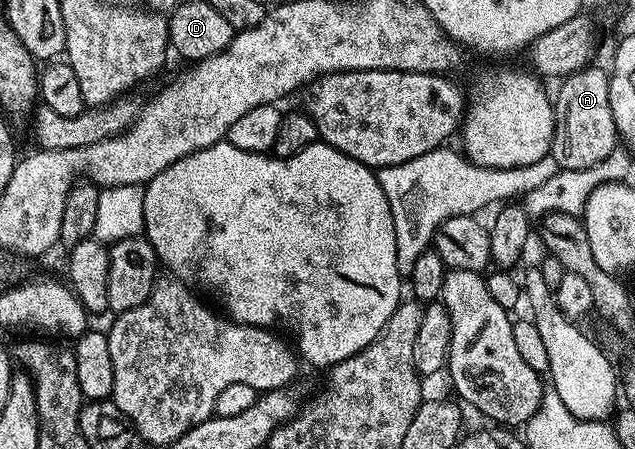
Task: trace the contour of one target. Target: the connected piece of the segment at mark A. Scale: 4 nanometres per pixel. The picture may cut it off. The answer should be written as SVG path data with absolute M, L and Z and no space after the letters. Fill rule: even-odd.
M582 68L559 82L560 98L557 96L554 101L557 118L550 156L562 169L582 171L594 167L594 163L602 163L618 147L616 124L610 111L610 73L607 68L592 68Z

